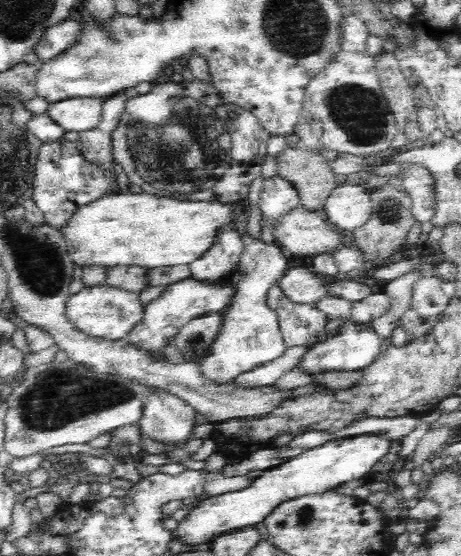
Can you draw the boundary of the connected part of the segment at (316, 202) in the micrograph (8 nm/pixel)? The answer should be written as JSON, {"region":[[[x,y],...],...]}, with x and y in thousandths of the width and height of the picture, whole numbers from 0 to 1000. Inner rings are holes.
{"region":[[[625,263],[599,282],[599,291],[605,318],[642,340],[649,367],[662,379],[692,383],[707,376],[711,354],[731,336],[714,290],[694,277]]]}

